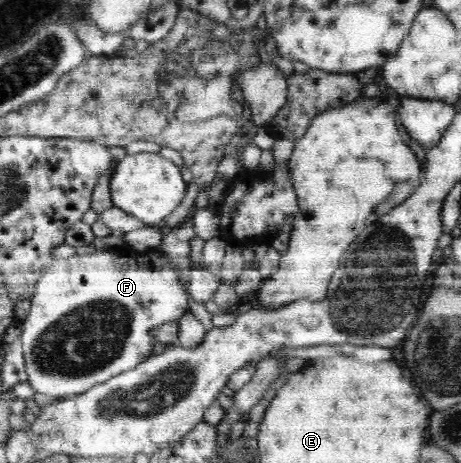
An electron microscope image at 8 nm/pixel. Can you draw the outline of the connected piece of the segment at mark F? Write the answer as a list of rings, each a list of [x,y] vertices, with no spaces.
[[[108,250],[82,255],[75,254],[69,258],[52,260],[50,267],[46,268],[44,274],[50,274],[50,276],[44,276],[46,280],[42,280],[42,284],[38,284],[38,292],[34,292],[34,304],[32,306],[24,305],[22,307],[20,316],[21,331],[17,336],[22,343],[25,370],[28,374],[27,381],[34,387],[34,391],[42,394],[48,394],[54,397],[82,395],[84,392],[90,391],[90,388],[93,388],[96,384],[106,383],[108,380],[114,379],[114,376],[122,375],[122,372],[137,368],[138,364],[144,362],[144,359],[150,356],[150,351],[153,349],[155,338],[152,332],[159,330],[166,324],[174,323],[188,310],[188,292],[186,292],[186,286],[180,280],[178,268],[174,268],[172,264],[170,266],[164,266],[162,270],[160,268],[154,268],[154,266],[150,266],[150,262],[144,262],[142,258],[138,258],[136,250],[134,252],[128,252],[128,254],[118,254],[118,251]]]

